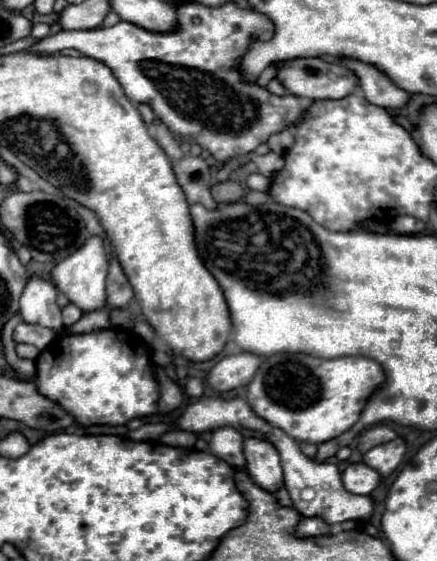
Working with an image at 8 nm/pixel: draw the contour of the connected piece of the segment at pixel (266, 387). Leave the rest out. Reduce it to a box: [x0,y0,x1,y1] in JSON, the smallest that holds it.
[247,355,385,443]

